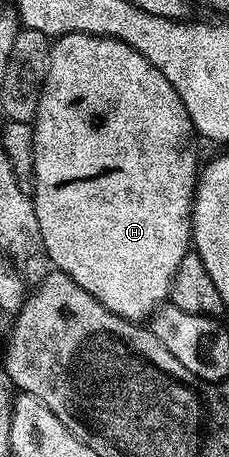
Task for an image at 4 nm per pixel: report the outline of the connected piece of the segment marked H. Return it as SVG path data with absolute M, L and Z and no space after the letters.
M66 34L57 36L51 41L48 49L48 69L42 86L42 94L38 98L36 119L31 121L32 141L34 142L34 166L32 167L32 184L30 195L32 205L38 214L38 226L42 230L44 252L52 259L51 267L58 272L65 272L86 294L94 294L106 310L118 314L133 322L144 322L165 301L168 291L172 289L172 279L178 270L178 262L189 255L192 244L192 199L196 196L198 179L198 163L196 164L196 128L190 122L190 114L186 114L186 106L162 78L162 70L158 70L138 50L126 46L126 42L116 40L112 36L91 36L90 34Z

